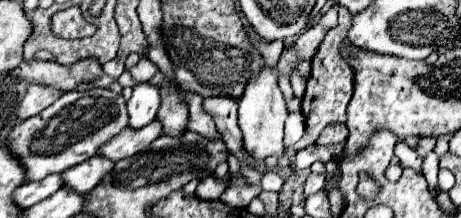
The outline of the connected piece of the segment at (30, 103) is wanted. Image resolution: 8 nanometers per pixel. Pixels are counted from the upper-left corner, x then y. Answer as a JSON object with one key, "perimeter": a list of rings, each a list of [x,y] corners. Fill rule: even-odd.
{"perimeter":[[[30,84],[28,90],[26,90],[26,96],[18,104],[16,116],[20,120],[32,118],[32,116],[40,114],[44,108],[48,108],[58,98],[60,98],[60,92],[56,92],[54,88],[44,88],[44,86],[38,86],[38,84]]]}

